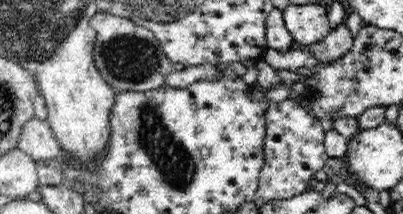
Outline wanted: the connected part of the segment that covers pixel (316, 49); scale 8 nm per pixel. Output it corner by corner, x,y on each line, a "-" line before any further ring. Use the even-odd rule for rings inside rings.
345,23
332,29
320,42
308,46
308,52
322,63
330,63
344,57
352,48
353,36

